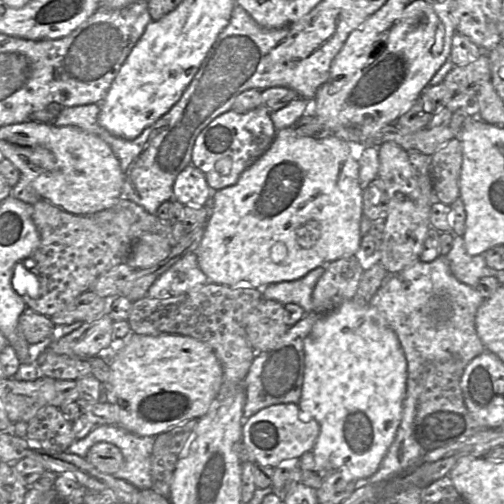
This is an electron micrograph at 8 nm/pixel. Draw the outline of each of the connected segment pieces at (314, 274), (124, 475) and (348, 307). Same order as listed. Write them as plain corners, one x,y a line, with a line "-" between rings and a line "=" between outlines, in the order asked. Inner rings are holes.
321,266
313,269
304,277
293,281
282,281
263,287
265,299
271,299
285,305
295,303
300,305
307,313
314,312
312,295
314,288
325,272
=
97,425
86,437
73,441
67,448
66,453
86,459
89,449
94,444
100,442
111,443
122,452
123,464
121,468
113,474
116,479
129,482
139,490
152,488
151,464
155,437
138,436
121,428
119,425
=
348,300
332,312
319,316
304,340
304,381
298,403
302,414
317,421
320,427
311,450
318,469
332,473
341,469
347,481
371,477
396,436
406,389
405,354
396,333
375,308

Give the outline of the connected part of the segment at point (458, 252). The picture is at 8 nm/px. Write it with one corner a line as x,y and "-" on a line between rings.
454,235
452,247
445,257
453,276
471,287
476,287
482,277
496,276
498,271
503,271
490,268
483,254
469,255
464,239
459,235

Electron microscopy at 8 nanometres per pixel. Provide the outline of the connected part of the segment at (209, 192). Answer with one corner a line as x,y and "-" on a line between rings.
192,164
179,173
173,184
174,197
184,206
206,206
215,192
208,185
205,174

